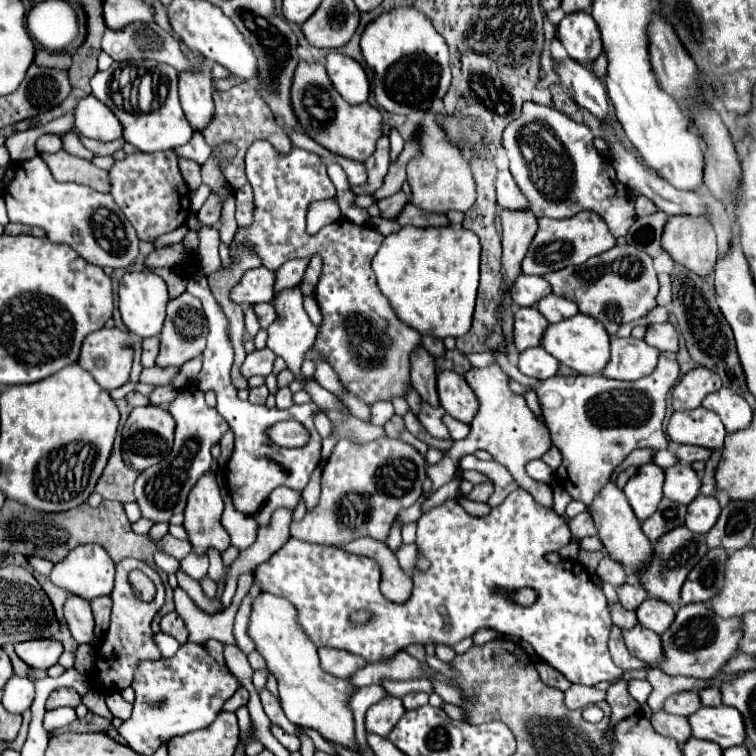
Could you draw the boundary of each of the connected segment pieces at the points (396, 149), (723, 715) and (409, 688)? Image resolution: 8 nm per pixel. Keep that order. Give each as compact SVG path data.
M393 129L393 131L391 131L389 141L391 141L391 161L395 161L395 159L399 157L399 153L403 151L405 141L403 141L403 137L397 133L397 129Z
M699 707L693 715L689 715L689 723L693 729L693 737L713 741L721 749L745 743L743 719L735 707Z
M384 679L382 686L388 694L399 698L402 698L408 692L423 691L428 694L433 693L431 682L428 679L415 679L407 681L393 681L390 679Z

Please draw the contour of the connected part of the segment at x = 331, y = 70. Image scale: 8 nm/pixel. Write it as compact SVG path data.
M331 51L327 55L327 73L341 93L341 97L349 103L365 103L369 99L369 79L365 69L351 57Z

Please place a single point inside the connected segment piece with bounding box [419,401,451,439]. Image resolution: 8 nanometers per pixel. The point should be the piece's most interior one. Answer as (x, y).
(431, 417)

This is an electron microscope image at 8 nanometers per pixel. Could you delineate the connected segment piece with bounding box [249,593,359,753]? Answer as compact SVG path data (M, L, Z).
M259 593L251 603L249 637L279 683L279 699L287 719L303 729L315 729L321 737L335 745L359 753L359 745L355 741L355 721L349 709L349 699L355 695L357 687L349 677L341 679L319 667L317 647L299 627L297 609L283 597Z

